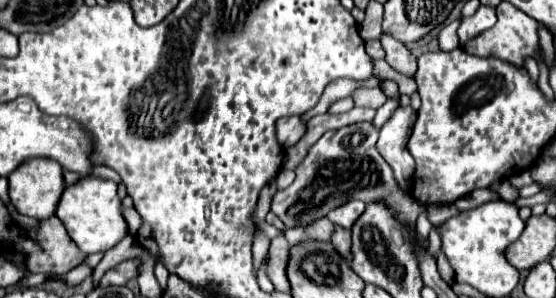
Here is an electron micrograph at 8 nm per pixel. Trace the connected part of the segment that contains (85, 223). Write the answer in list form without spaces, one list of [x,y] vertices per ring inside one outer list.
[[[86,176],[78,184],[66,186],[60,204],[56,208],[56,216],[62,220],[64,228],[68,230],[68,236],[76,242],[76,246],[84,254],[106,252],[128,234],[128,224],[120,212],[118,184],[112,180]]]

